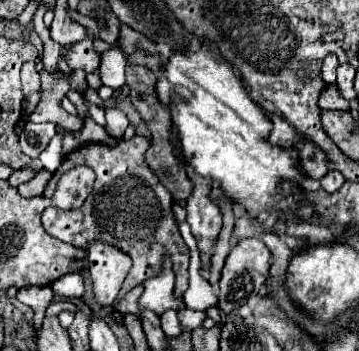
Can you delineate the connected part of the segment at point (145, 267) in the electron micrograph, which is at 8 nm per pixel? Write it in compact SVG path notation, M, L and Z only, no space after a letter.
M134 136L130 140L122 140L114 148L108 144L88 144L64 156L60 168L46 184L44 196L50 198L56 190L56 182L60 180L60 176L80 164L90 166L96 172L96 184L86 204L78 210L64 212L58 208L46 208L42 212L42 226L50 236L84 250L92 240L102 240L124 250L134 260L134 266L124 280L120 298L134 286L142 284L146 278L156 276L162 266L162 256L168 254L172 258L176 274L176 296L180 298L188 288L188 246L184 244L174 220L172 194L160 184L158 176L148 170L148 164L144 160L146 150L148 138Z

